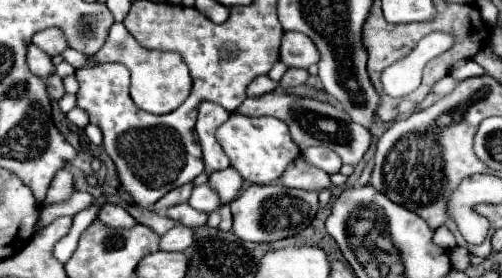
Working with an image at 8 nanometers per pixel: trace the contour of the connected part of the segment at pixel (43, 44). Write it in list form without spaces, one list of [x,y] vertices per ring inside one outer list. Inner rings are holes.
[[[49,27],[49,29],[43,29],[39,33],[35,33],[33,37],[33,43],[45,51],[49,57],[55,57],[55,55],[61,55],[69,45],[65,41],[65,35],[61,33],[61,29],[57,27]]]

